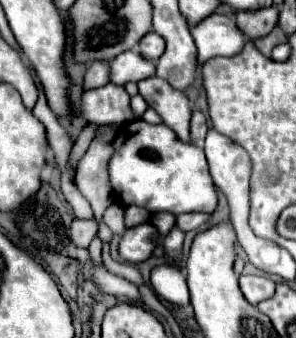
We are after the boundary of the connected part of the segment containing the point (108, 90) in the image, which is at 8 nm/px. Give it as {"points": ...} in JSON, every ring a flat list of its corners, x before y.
{"points":[[112,83,86,91,82,95,78,115,94,125,104,125,104,123,126,123,132,121,132,111,130,111,130,97,124,91,124,87,116,87]]}

